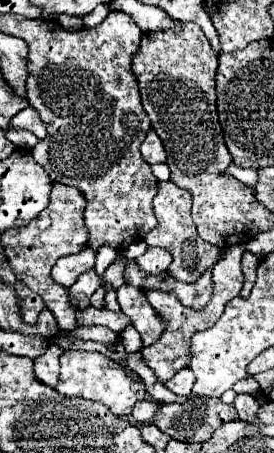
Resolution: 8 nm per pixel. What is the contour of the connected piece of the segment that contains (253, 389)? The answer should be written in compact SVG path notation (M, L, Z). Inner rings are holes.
M250 374L250 376L248 376L248 378L244 378L242 382L236 382L234 392L248 392L248 394L256 396L256 394L258 394L258 382L256 382L256 380L254 380L254 376Z

